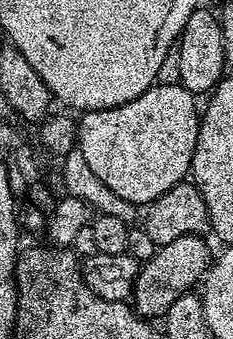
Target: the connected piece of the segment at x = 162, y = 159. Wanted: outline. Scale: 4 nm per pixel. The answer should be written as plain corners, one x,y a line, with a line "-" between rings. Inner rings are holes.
157,84
151,86
146,92
142,92
142,96
138,96
134,100
130,100
121,106
106,108
105,110
85,110
79,115
78,125
76,127
78,149
80,150
83,159
86,160
86,164
90,164
91,171
98,176
99,180
102,180
102,184
114,192
114,195
132,202
136,207
147,207
155,198
162,196
162,192
170,192
170,188
174,188
179,182
185,181
185,179
189,177
192,168
194,148
198,144
200,116
202,113
201,107
199,105
196,107
196,102
198,102
197,95
191,94
185,86
162,86

